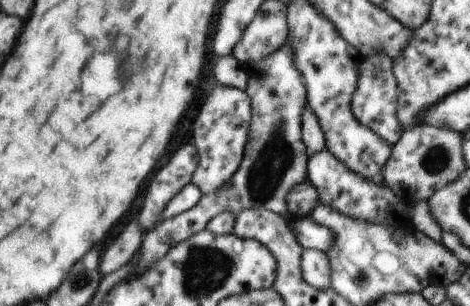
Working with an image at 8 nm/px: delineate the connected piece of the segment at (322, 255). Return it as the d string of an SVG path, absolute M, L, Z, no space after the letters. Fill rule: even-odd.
M305 249L301 255L301 270L305 282L317 288L327 290L331 286L331 264L326 252L317 249Z

